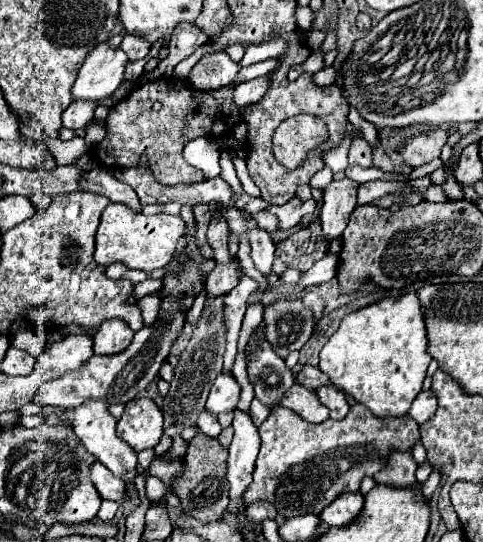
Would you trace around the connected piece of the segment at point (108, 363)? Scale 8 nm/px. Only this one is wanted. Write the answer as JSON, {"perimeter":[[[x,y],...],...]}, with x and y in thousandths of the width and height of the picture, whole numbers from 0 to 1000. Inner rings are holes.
{"perimeter":[[[377,378],[373,399],[385,411],[385,421],[377,439],[369,443],[364,465],[356,483],[344,491],[340,506],[340,528],[331,535],[335,557],[331,557],[331,576],[319,594],[319,601],[298,601],[277,616],[277,627],[257,649],[232,653],[232,657],[190,657],[166,683],[141,686],[116,701],[104,701],[83,712],[83,720],[70,731],[70,742],[87,749],[133,749],[133,753],[153,753],[166,749],[170,742],[186,734],[203,734],[215,742],[269,742],[282,734],[290,720],[298,720],[323,694],[331,675],[340,672],[344,657],[352,653],[356,638],[373,624],[381,598],[385,598],[385,576],[377,572],[381,550],[389,539],[402,539],[410,546],[422,535],[422,513],[443,498],[447,480],[422,476],[410,461],[406,450],[406,417],[402,417],[402,395],[395,380]]]}

